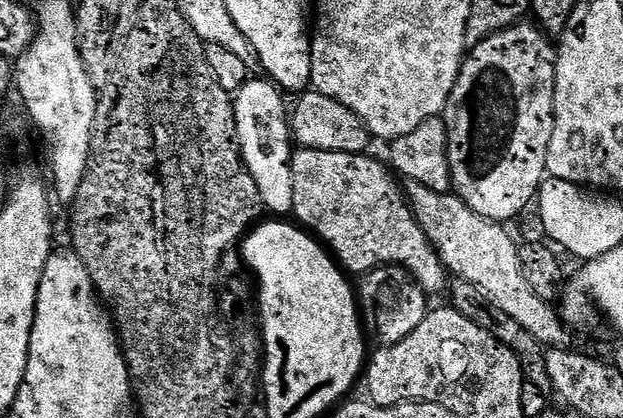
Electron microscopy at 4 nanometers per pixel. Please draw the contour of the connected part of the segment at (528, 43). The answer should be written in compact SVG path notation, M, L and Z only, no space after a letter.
M517 23L509 29L503 29L493 37L486 38L482 43L471 46L470 52L465 56L456 86L452 89L450 99L446 103L442 114L444 126L448 129L448 162L452 168L452 184L456 196L461 197L472 210L491 221L508 223L511 217L516 217L528 204L537 200L541 185L546 180L546 155L550 147L550 139L554 131L554 91L556 90L556 54L557 50L547 41L543 28L535 24Z

